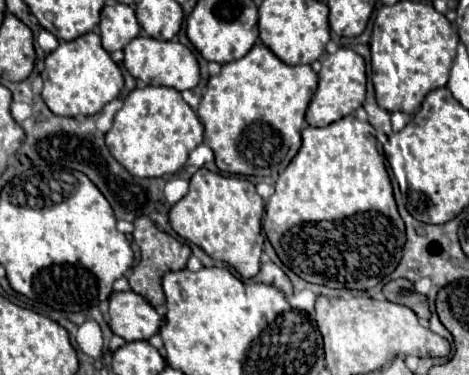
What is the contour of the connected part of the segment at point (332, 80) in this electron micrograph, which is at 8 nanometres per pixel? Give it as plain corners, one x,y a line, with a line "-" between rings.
340,47
336,53
324,55
320,61
322,61
322,69
318,73
318,89
306,111
306,123
310,127
326,127
354,113
362,105
366,93
366,65
358,53

